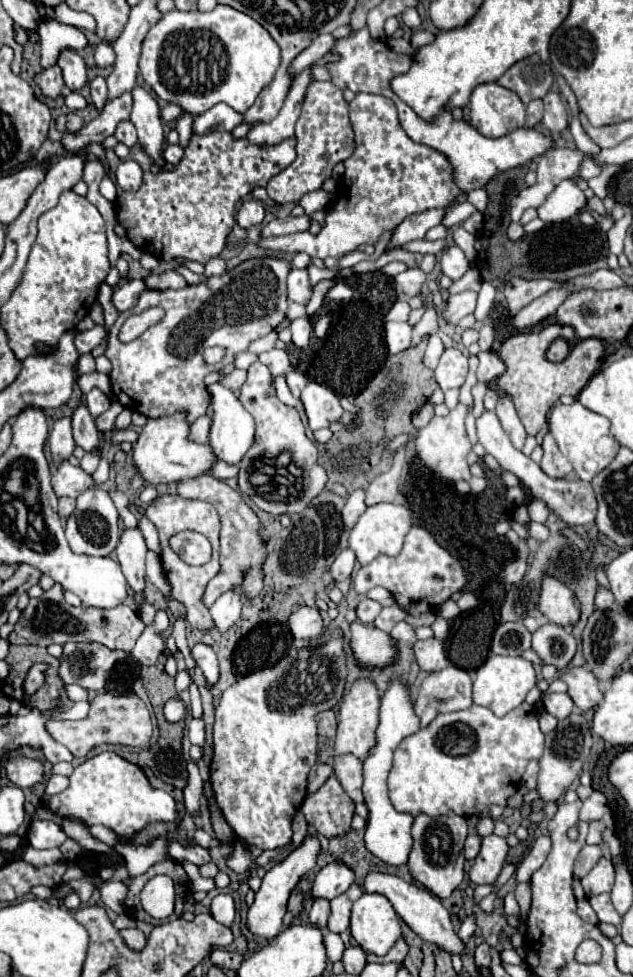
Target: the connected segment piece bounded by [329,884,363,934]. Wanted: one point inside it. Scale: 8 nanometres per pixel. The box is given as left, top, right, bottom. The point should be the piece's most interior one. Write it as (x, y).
(341, 906)

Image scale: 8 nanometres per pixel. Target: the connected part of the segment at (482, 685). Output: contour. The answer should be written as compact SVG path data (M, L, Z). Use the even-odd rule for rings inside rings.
M491 648L485 662L479 668L467 670L467 672L471 676L471 702L489 708L495 716L505 716L507 712L511 712L513 708L517 708L525 700L527 692L537 684L535 670L533 670L531 662L523 660L521 656L493 654Z

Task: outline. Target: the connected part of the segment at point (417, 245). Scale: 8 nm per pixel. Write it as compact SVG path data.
M413 240L405 246L397 246L401 250L409 250L409 252L419 252L419 254L439 254L445 248L445 240L435 240L435 242L427 242L427 240Z

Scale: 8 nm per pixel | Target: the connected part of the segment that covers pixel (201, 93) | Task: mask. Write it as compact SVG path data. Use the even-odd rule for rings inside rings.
M217 4L217 8L211 12L171 10L163 14L161 20L147 32L141 46L143 50L139 58L139 72L145 82L161 100L181 106L191 116L199 116L201 112L207 112L219 102L225 102L235 112L245 114L253 106L253 100L259 96L259 92L267 84L271 84L279 68L279 46L269 36L269 32L251 16L223 4ZM159 82L167 90L165 94L159 90Z

